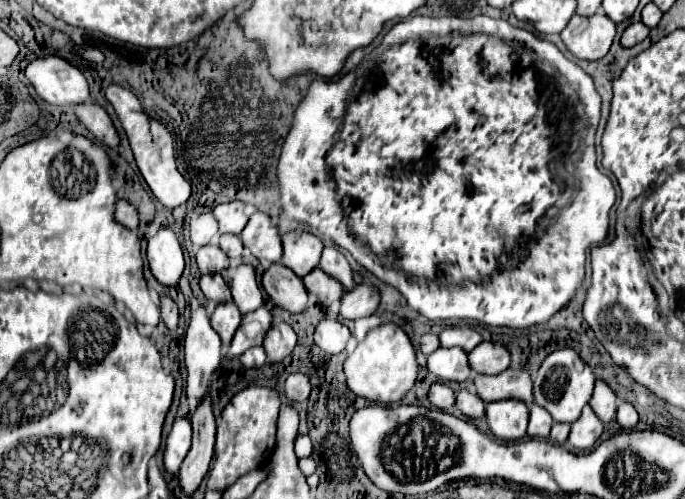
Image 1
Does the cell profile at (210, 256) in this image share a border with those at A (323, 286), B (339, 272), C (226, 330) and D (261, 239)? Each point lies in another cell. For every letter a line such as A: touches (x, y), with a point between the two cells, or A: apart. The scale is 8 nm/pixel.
A: apart
B: apart
C: apart
D: apart

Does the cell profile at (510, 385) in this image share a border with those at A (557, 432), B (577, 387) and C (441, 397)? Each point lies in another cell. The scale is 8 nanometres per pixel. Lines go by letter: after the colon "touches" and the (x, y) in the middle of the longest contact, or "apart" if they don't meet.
A: apart
B: touches (532, 391)
C: apart

